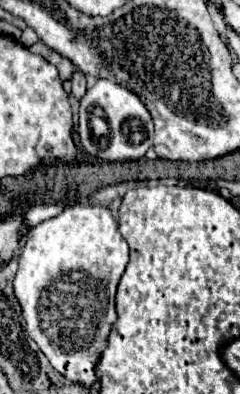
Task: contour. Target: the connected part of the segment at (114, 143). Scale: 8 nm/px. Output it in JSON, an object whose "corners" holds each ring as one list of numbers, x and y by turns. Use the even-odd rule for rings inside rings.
{"corners":[[98,79,92,89,86,91,86,95,80,99,80,125,78,125,78,137,82,147,92,155,100,157,104,161,132,161,140,159,154,141,154,123,146,109,146,105,140,101,140,97,134,91,128,91,126,87,110,81,110,79],[100,107,104,111,104,125,94,123,90,119,92,111]]}

